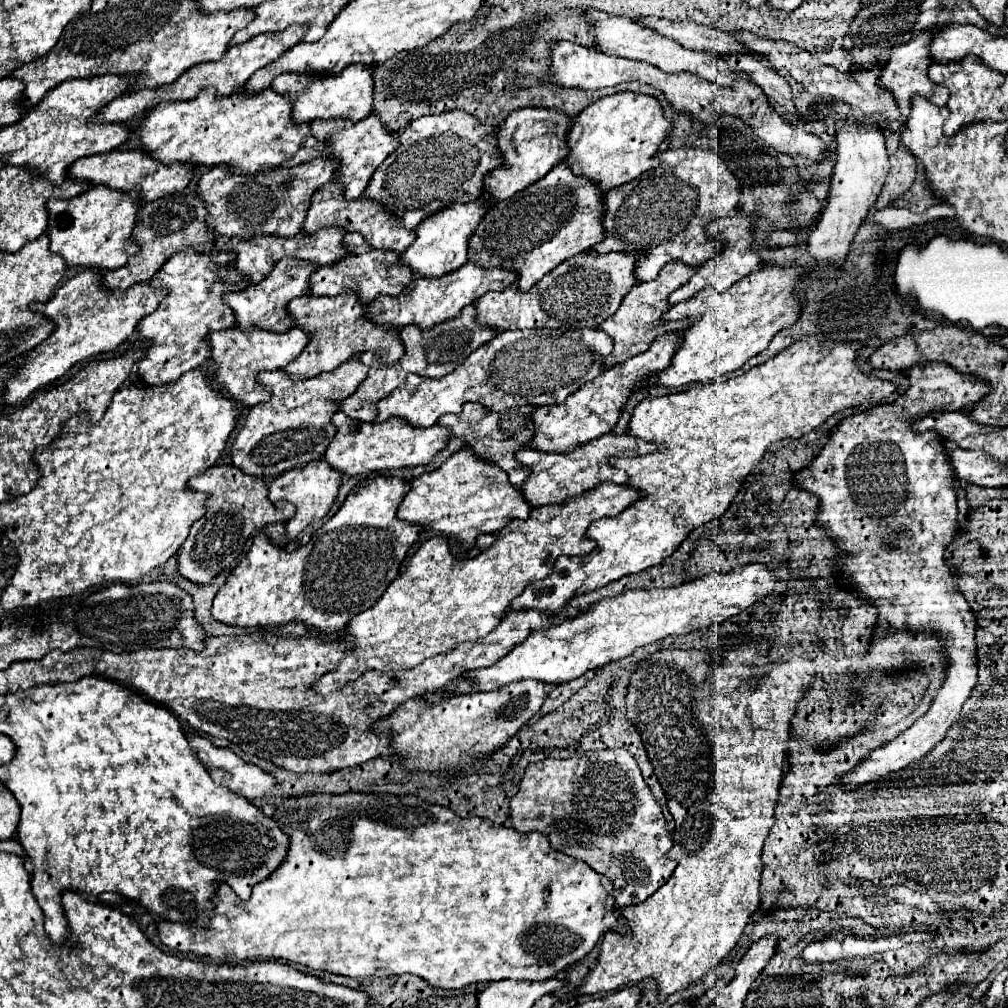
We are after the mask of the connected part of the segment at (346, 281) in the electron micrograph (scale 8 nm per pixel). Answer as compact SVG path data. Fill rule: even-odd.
M352 232L350 236L352 236L352 252L348 252L342 260L330 266L322 266L312 274L310 280L312 296L338 296L346 290L356 290L360 302L370 304L380 294L398 296L414 280L414 274L410 274L410 270L398 266L398 254L394 254L392 250L374 250L358 232Z

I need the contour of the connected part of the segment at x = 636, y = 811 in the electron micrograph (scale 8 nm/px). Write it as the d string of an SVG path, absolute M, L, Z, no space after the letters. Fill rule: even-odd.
M624 748L586 752L566 760L546 758L530 764L520 782L520 790L510 800L510 810L512 826L518 832L542 832L556 852L582 860L592 870L610 878L614 884L616 908L644 902L668 882L676 868L676 862L666 856L674 842L666 828L664 814L644 782L636 760Z

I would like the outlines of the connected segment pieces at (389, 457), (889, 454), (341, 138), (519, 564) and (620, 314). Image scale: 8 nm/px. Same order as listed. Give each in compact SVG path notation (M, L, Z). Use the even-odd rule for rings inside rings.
M344 412L334 414L334 424L338 428L332 444L326 450L324 460L334 466L334 470L340 470L344 474L366 474L376 470L392 470L392 468L406 468L406 466L424 466L432 462L432 458L446 448L450 440L450 430L446 430L440 424L434 424L430 428L414 430L408 422L402 422L402 418L388 418L386 422L360 422L352 420Z
M942 362L914 366L908 370L908 378L910 378L910 390L898 396L896 402L874 406L870 410L844 418L832 430L826 446L822 448L820 456L814 458L812 466L796 474L796 484L802 490L820 496L822 506L818 514L818 526L830 530L830 536L840 546L842 556L838 560L838 570L842 572L842 580L850 586L850 590L856 596L872 602L880 610L878 620L888 620L894 626L910 626L916 630L922 628L936 630L946 644L952 644L948 646L950 666L946 668L946 680L938 696L934 698L930 710L924 716L920 716L916 724L912 724L898 738L872 750L870 756L846 776L848 788L862 786L890 772L896 772L908 766L910 762L926 756L938 742L942 742L948 728L958 718L962 704L968 700L976 684L976 672L978 672L976 644L974 644L976 616L970 610L968 602L964 600L962 592L958 590L950 566L946 564L944 558L946 546L952 542L952 538L958 532L958 522L956 522L958 510L956 510L956 490L952 488L952 470L938 432L914 432L912 426L918 418L924 418L930 412L962 410L964 404L976 404L982 396L990 392L990 384L982 378L960 374L950 364L942 364Z
M370 114L368 118L360 122L350 120L314 120L312 122L312 134L320 140L330 142L330 156L340 160L338 178L344 182L346 198L356 200L366 190L366 182L370 182L374 170L398 148L396 132L390 132L384 128L380 118L376 114Z
M606 482L594 490L588 490L586 494L582 494L582 498L572 498L564 504L534 508L528 520L512 520L508 526L504 526L498 532L496 542L488 550L480 552L476 558L454 558L454 554L450 554L446 538L430 538L416 550L410 562L406 562L406 566L388 586L382 598L370 610L350 620L346 628L346 638L352 638L356 642L354 650L340 662L336 672L324 674L312 690L320 694L330 694L332 690L342 688L346 682L354 682L354 678L360 678L368 670L410 670L422 664L426 658L434 658L436 654L446 654L454 650L462 640L484 638L500 624L504 614L510 610L512 600L520 596L526 586L546 578L552 572L558 556L586 556L594 550L596 542L586 536L586 530L592 522L618 516L642 496L644 494L638 488Z
M668 262L654 280L642 282L626 294L626 298L622 300L622 306L618 308L618 312L612 318L608 318L606 322L600 324L600 330L604 330L614 340L612 354L604 358L604 364L608 368L616 366L616 364L622 364L624 360L628 360L636 354L642 354L654 342L656 336L662 336L666 332L686 330L686 326L690 326L690 318L676 320L676 322L666 322L666 320L662 320L662 314L666 314L672 308L670 302L668 302L668 296L674 290L678 290L680 286L684 286L684 282L688 278L692 278L696 272L698 272L698 268L686 266L684 262Z

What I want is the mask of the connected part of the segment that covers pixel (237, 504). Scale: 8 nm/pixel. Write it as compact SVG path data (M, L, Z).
M210 466L202 474L190 478L188 486L192 490L204 490L208 492L206 500L206 514L194 522L186 542L180 548L178 554L178 568L184 578L196 582L196 584L208 584L212 582L222 570L228 570L236 558L240 558L246 540L252 536L252 530L278 522L288 520L294 516L294 504L292 502L276 502L276 506L266 498L268 486L264 478L248 476L246 472L240 472L236 466Z

